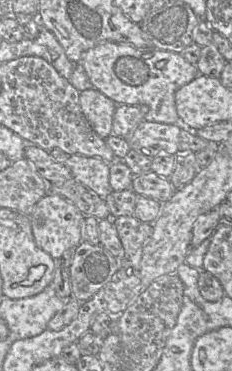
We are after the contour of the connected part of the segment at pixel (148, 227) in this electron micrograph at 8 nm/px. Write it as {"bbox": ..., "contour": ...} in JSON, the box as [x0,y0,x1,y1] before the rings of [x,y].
{"bbox":[111,215,152,270],"contour":[[[133,215],[111,218],[123,246],[120,267],[138,270],[142,251],[152,234],[152,224],[138,220]]]}

